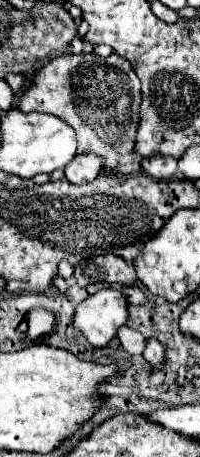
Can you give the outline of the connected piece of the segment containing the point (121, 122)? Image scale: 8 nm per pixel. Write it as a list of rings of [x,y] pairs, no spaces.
[[[62,54],[54,58],[50,64],[40,68],[34,76],[32,86],[22,94],[18,102],[18,110],[28,112],[46,112],[52,116],[58,116],[68,126],[74,128],[78,138],[78,154],[98,154],[104,158],[104,174],[110,176],[130,176],[130,174],[142,174],[142,156],[136,154],[136,132],[140,124],[138,108],[140,108],[140,80],[134,74],[130,62],[124,58],[110,54],[108,58],[100,58],[94,54]]]

